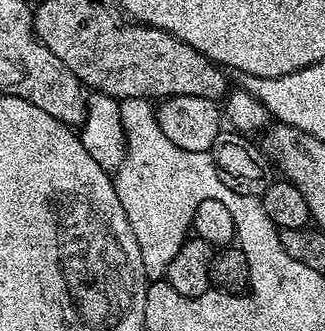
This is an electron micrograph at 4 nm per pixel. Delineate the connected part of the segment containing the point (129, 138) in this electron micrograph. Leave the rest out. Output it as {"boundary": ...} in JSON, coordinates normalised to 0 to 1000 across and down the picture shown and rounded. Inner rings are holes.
{"boundary":[[[394,296],[366,311],[363,329],[391,447],[535,447],[535,459],[486,459],[486,471],[382,465],[375,498],[348,535],[369,622],[382,622],[394,683],[406,683],[406,707],[418,707],[418,743],[431,743],[452,849],[495,849],[517,816],[517,792],[542,779],[554,743],[588,710],[603,622],[640,598],[674,598],[683,541],[646,459],[566,450],[548,459],[557,444],[492,393],[486,341],[458,299]]]}

